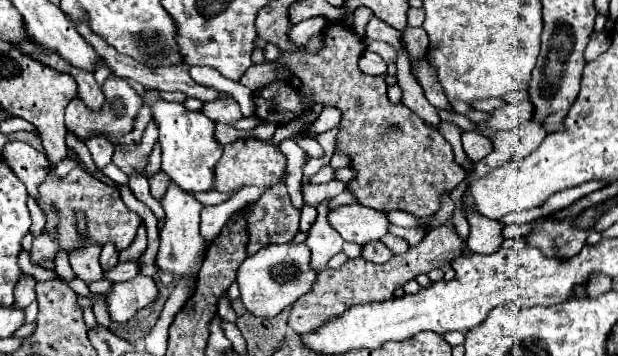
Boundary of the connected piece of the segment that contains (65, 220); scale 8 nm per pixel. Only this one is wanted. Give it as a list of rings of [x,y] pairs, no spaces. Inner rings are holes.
[[[74,168],[64,180],[56,178],[54,174],[48,174],[46,182],[40,186],[40,208],[44,212],[48,212],[50,206],[58,206],[58,210],[60,210],[58,238],[52,238],[48,234],[34,238],[34,248],[30,254],[34,264],[44,262],[46,258],[54,258],[60,248],[66,248],[68,252],[72,252],[72,250],[76,250],[76,246],[80,246],[80,242],[84,242],[84,238],[80,234],[76,234],[76,218],[74,218],[76,210],[84,210],[84,214],[88,218],[88,238],[92,238],[92,242],[100,242],[102,246],[106,242],[112,242],[118,250],[128,248],[140,226],[140,216],[130,212],[124,206],[120,192],[116,188],[112,184],[106,184],[106,182],[90,176],[82,168]]]

